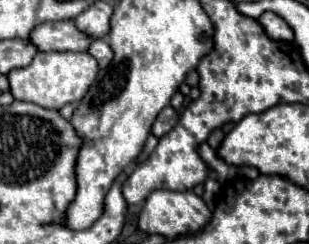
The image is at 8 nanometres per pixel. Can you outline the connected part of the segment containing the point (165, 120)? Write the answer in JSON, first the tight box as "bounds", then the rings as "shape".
{"bounds":[152,105,178,137],"shape":[[[168,105],[168,107],[164,107],[164,109],[158,113],[158,117],[156,117],[154,125],[152,125],[152,133],[154,133],[156,137],[162,137],[162,135],[166,135],[176,123],[178,123],[178,113],[176,113],[176,109],[174,109],[172,105]]]}

